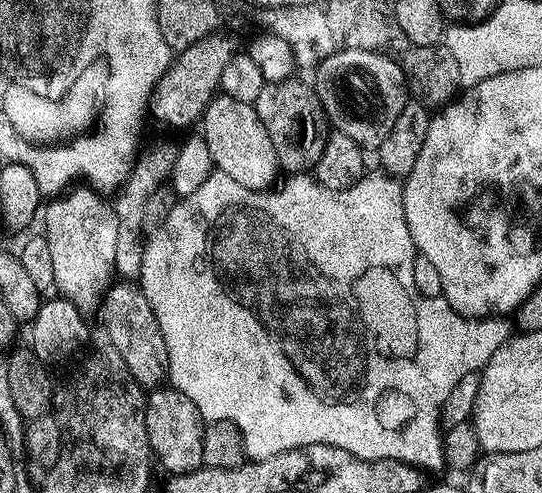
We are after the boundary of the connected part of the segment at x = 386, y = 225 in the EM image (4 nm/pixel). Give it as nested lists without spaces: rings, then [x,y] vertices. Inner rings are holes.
[[[214,171],[207,179],[207,183],[203,183],[203,187],[191,191],[191,195],[180,198],[172,206],[166,221],[156,231],[156,233],[163,233],[163,237],[159,236],[159,239],[154,239],[150,236],[146,240],[145,254],[143,255],[143,271],[141,272],[139,288],[145,294],[147,303],[151,303],[151,311],[155,313],[155,319],[159,323],[159,331],[163,331],[163,343],[167,343],[167,355],[169,356],[168,380],[171,382],[172,388],[177,389],[183,395],[187,395],[187,399],[191,399],[191,403],[195,403],[199,415],[206,423],[211,421],[230,421],[235,423],[235,427],[239,427],[239,431],[243,435],[245,456],[250,461],[262,461],[271,455],[279,455],[283,451],[291,451],[304,445],[333,445],[341,453],[350,453],[361,460],[401,460],[408,465],[416,465],[423,471],[442,468],[445,465],[445,456],[441,451],[443,435],[439,430],[439,420],[444,400],[447,399],[455,385],[459,383],[459,379],[463,378],[463,375],[466,375],[467,372],[478,372],[484,369],[485,364],[491,359],[491,355],[495,355],[495,351],[499,351],[499,347],[503,347],[503,343],[507,343],[510,337],[514,336],[515,325],[508,316],[502,315],[500,317],[466,320],[466,318],[460,317],[442,296],[417,296],[415,263],[413,260],[419,254],[413,248],[413,242],[409,240],[409,232],[401,216],[401,190],[403,185],[400,180],[392,179],[384,172],[376,172],[366,172],[365,176],[359,179],[359,183],[355,183],[350,189],[345,189],[341,193],[332,193],[312,176],[293,175],[288,178],[289,182],[286,183],[285,190],[282,193],[273,193],[274,191],[254,191],[247,187],[239,187],[239,183],[235,183],[235,179],[231,179],[231,175],[223,175],[220,171]],[[183,251],[187,251],[187,255],[191,255],[191,257],[179,257],[179,253],[183,253]]]

